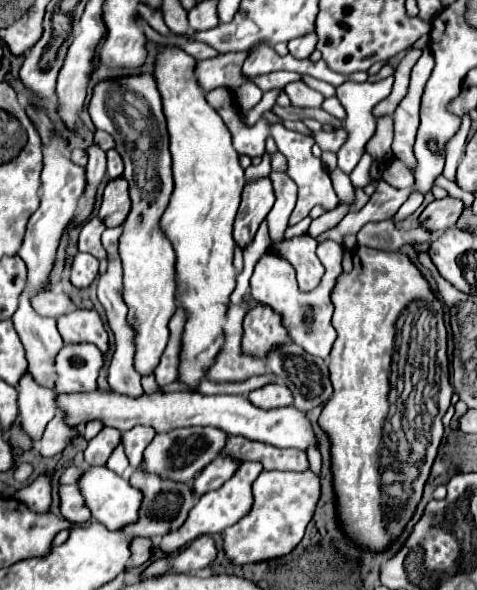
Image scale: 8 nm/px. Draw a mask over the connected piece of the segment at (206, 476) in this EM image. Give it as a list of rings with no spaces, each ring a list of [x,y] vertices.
[[[219,456],[215,458],[209,466],[203,468],[203,472],[193,480],[193,490],[197,496],[209,492],[209,490],[217,490],[223,486],[223,482],[227,482],[239,468],[239,460],[237,458],[229,458],[229,456]]]

